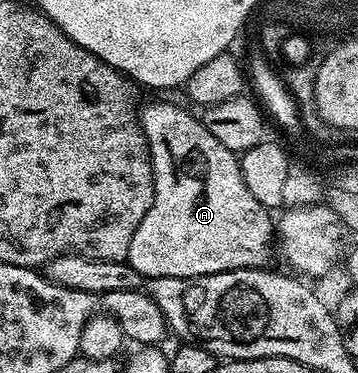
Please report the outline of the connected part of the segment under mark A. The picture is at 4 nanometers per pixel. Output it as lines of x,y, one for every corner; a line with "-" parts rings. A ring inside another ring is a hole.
152,101
148,106
141,108
138,113
138,120
141,129
144,130
144,137
148,141
148,154
152,157
152,173
156,177
156,194
152,200
150,211
146,211
146,215
142,219
142,223
138,223
138,231
134,231
134,239
130,239
130,247
126,263
130,268
139,273
141,278
149,277
205,277
206,275
214,275
215,273
225,273
231,269
255,269
263,266
264,261
268,257
268,235
273,234
274,221
270,218
269,210
265,209
262,203
258,203
258,199
254,199
254,195
250,195
250,191
246,187
246,183
242,179
242,171
240,170
240,162
237,154
232,150
222,147
222,143
218,143
218,139
214,139
214,135
210,135
210,131
206,131
203,120
191,117
184,109
179,109
176,105
171,105
168,101

